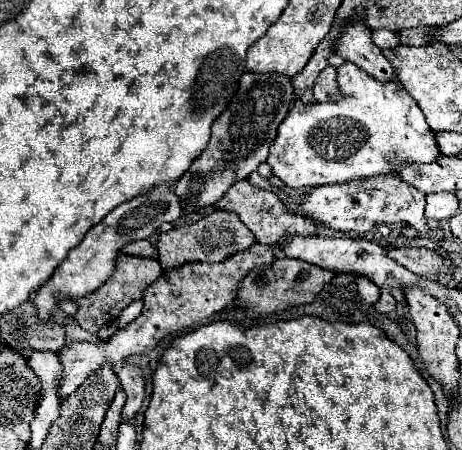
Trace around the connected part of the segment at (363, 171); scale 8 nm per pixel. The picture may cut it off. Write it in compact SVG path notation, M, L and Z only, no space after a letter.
M354 64L354 86L346 86L344 96L338 102L326 104L304 104L294 102L290 114L278 126L278 136L270 146L266 162L272 168L272 174L278 176L290 188L308 188L324 184L344 184L352 178L368 178L378 174L394 174L402 164L408 162L432 162L440 150L434 132L424 120L422 110L414 98L394 82L378 82L364 70Z

